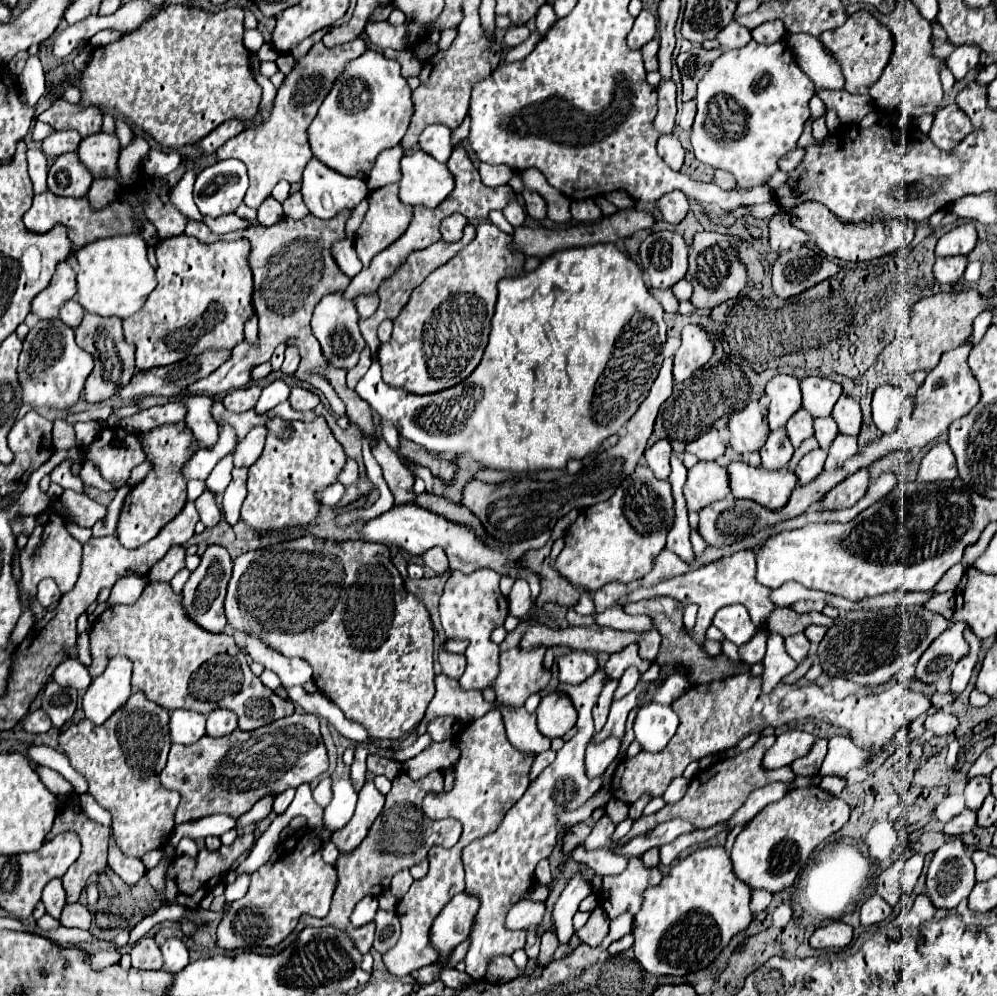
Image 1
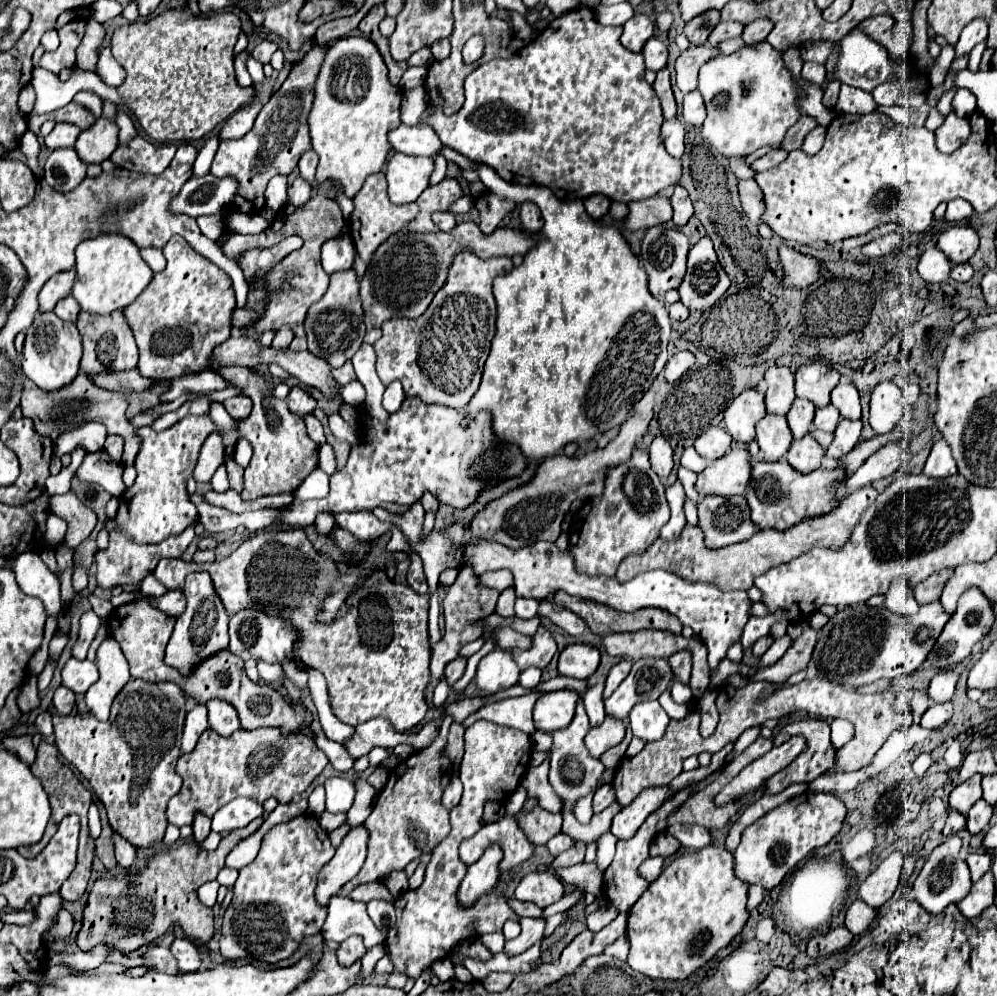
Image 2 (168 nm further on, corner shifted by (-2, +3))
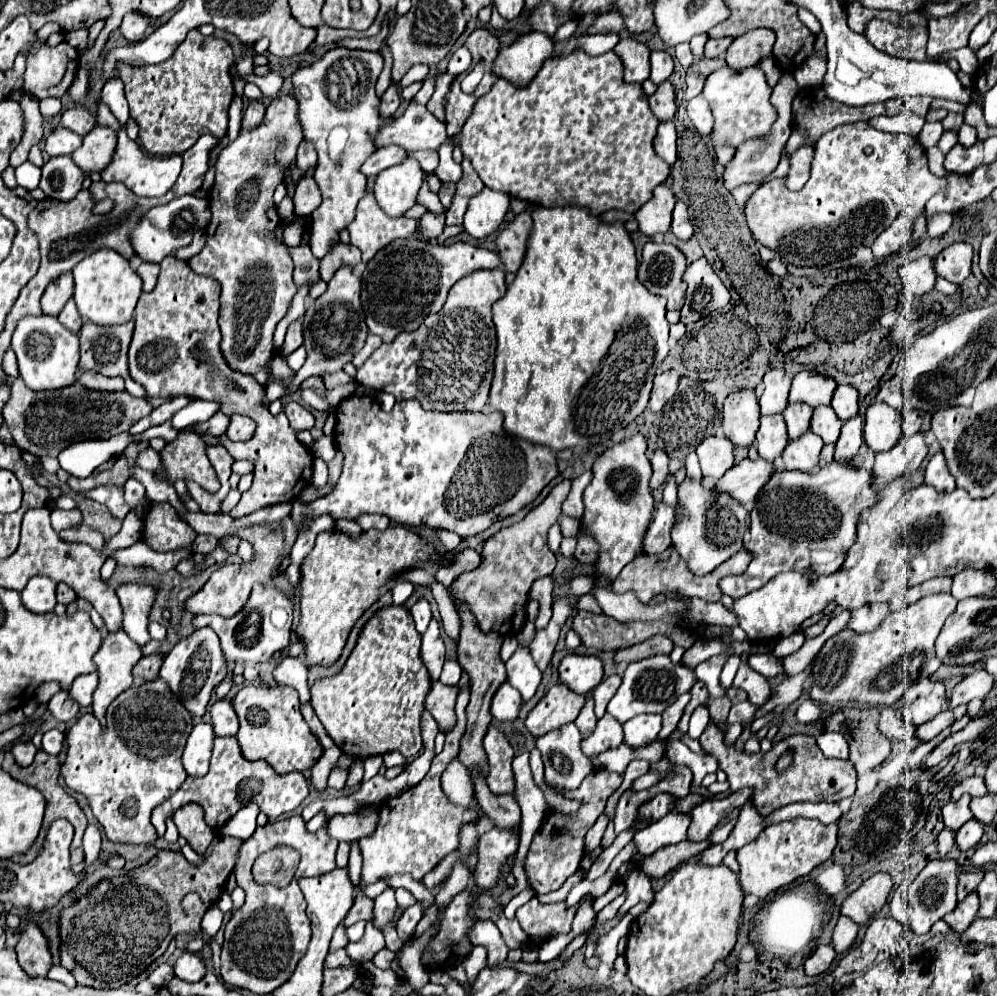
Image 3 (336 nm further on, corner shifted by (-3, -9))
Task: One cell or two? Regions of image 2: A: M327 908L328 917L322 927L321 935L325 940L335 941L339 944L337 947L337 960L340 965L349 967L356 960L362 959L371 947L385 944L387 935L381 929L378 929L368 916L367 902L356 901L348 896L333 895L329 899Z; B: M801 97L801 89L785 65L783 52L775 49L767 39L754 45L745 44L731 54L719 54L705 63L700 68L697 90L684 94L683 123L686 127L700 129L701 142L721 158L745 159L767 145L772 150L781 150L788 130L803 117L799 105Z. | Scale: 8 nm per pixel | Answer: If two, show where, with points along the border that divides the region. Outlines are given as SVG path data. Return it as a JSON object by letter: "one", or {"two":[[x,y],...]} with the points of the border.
{"A":{"two":[[338,943],[348,936],[358,934],[368,949]]},"B":{"two":[[697,90],[702,97],[706,109],[700,128]]}}

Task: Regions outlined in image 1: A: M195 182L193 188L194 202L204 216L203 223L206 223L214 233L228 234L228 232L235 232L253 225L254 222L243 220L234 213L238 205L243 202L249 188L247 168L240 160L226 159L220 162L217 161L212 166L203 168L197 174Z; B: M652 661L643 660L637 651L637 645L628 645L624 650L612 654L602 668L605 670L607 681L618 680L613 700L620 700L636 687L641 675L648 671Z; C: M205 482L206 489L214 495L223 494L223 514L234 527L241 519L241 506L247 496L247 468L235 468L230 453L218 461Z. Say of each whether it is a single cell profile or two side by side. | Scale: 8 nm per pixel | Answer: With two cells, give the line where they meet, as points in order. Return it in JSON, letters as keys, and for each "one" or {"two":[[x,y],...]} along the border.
{"A":{"two":[[233,213],[218,217],[204,217]]},"B":{"two":[[640,675],[633,665],[629,665],[618,679]]},"C":{"two":[[234,467],[230,472],[230,480],[223,493]]}}

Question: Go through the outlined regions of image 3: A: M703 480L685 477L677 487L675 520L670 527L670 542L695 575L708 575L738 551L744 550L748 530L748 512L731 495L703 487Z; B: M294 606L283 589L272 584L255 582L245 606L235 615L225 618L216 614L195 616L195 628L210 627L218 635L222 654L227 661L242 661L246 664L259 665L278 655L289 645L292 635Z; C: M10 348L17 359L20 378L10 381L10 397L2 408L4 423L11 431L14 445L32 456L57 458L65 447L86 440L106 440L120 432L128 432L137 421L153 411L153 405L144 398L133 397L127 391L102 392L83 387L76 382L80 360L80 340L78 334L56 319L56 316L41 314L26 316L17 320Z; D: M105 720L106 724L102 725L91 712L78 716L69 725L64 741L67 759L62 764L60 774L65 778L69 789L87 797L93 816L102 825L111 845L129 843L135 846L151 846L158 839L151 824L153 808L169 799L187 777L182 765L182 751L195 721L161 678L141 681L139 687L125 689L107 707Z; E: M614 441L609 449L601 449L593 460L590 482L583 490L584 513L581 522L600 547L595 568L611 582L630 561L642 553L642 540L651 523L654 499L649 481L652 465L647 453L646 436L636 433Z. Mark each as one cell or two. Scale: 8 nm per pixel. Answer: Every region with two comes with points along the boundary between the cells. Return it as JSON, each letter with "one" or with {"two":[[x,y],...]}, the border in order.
{"A":"one","B":"one","C":{"two":[[19,378],[32,390],[59,389],[73,381],[75,382]]},"D":"one","E":"one"}

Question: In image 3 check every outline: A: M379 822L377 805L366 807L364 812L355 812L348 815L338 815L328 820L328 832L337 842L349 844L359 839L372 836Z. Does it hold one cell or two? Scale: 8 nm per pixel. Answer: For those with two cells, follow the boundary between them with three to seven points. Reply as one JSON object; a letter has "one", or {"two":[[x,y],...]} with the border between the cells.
{"A":"one"}

